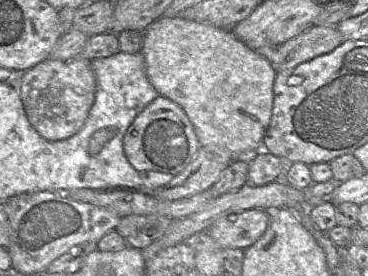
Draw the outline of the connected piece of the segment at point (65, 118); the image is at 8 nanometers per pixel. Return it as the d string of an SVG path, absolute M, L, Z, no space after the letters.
M81 56L69 61L48 58L20 73L18 92L30 124L43 139L68 139L81 130L94 103L96 78L91 60Z

